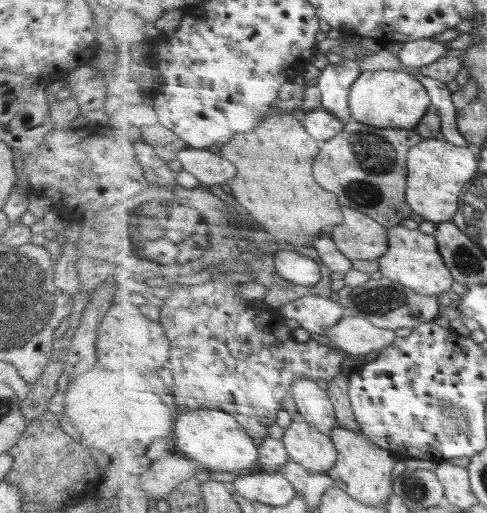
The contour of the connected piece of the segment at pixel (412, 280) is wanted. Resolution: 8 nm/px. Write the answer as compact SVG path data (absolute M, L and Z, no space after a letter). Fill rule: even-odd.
M399 224L389 229L389 238L391 238L389 252L378 259L382 265L383 277L402 283L423 295L439 296L442 292L452 291L451 287L457 281L444 260L444 255L441 254L435 236Z

